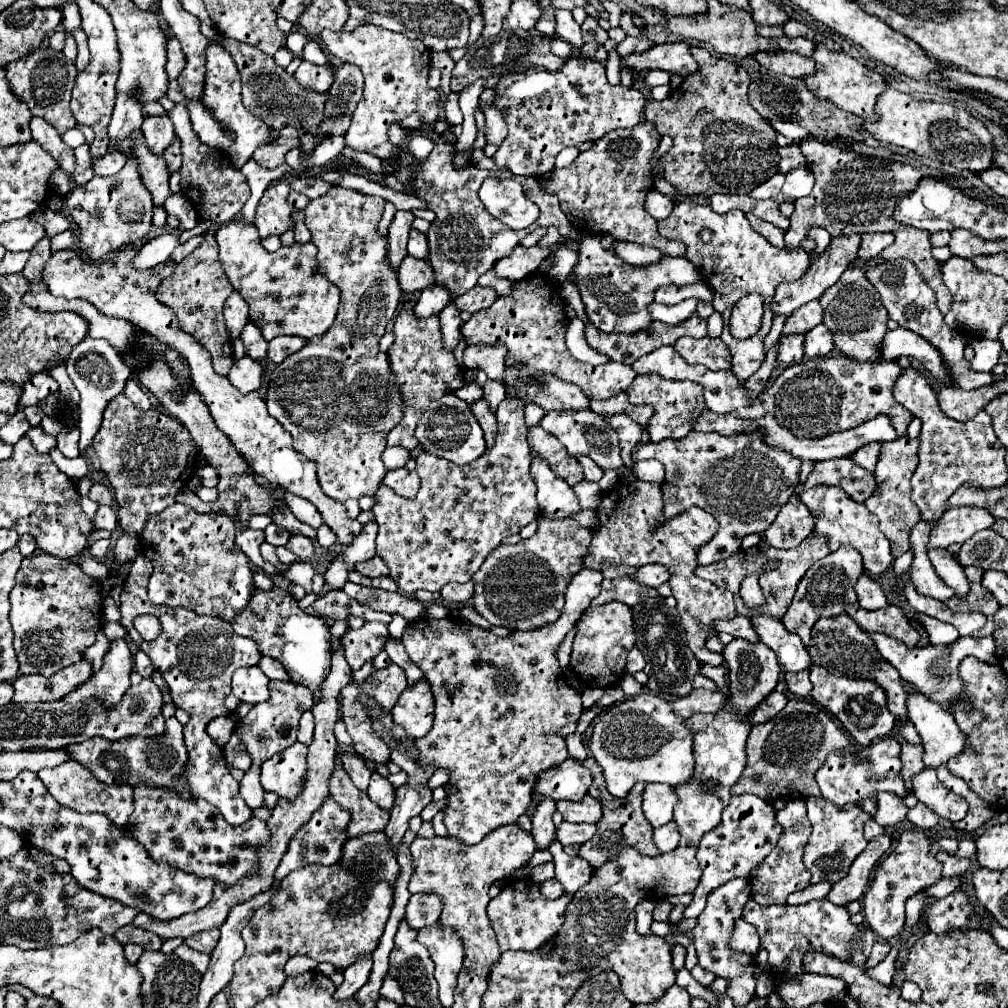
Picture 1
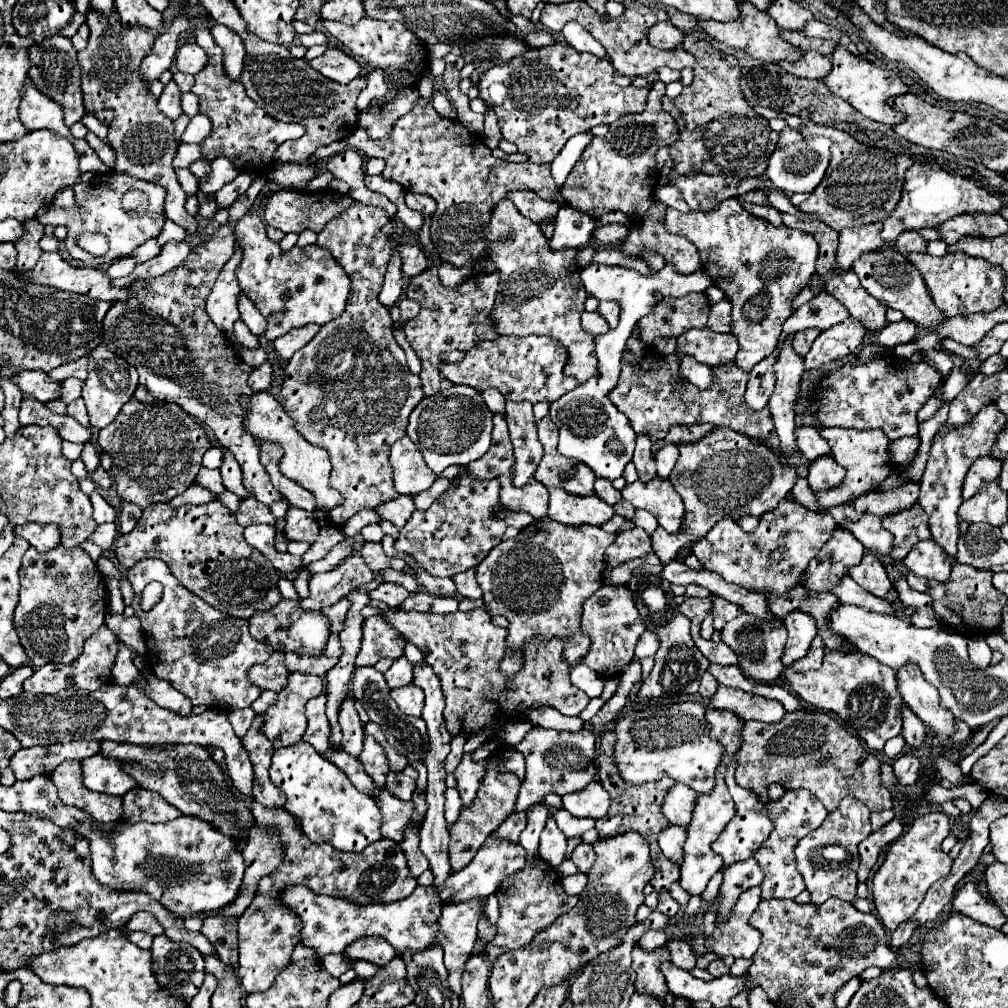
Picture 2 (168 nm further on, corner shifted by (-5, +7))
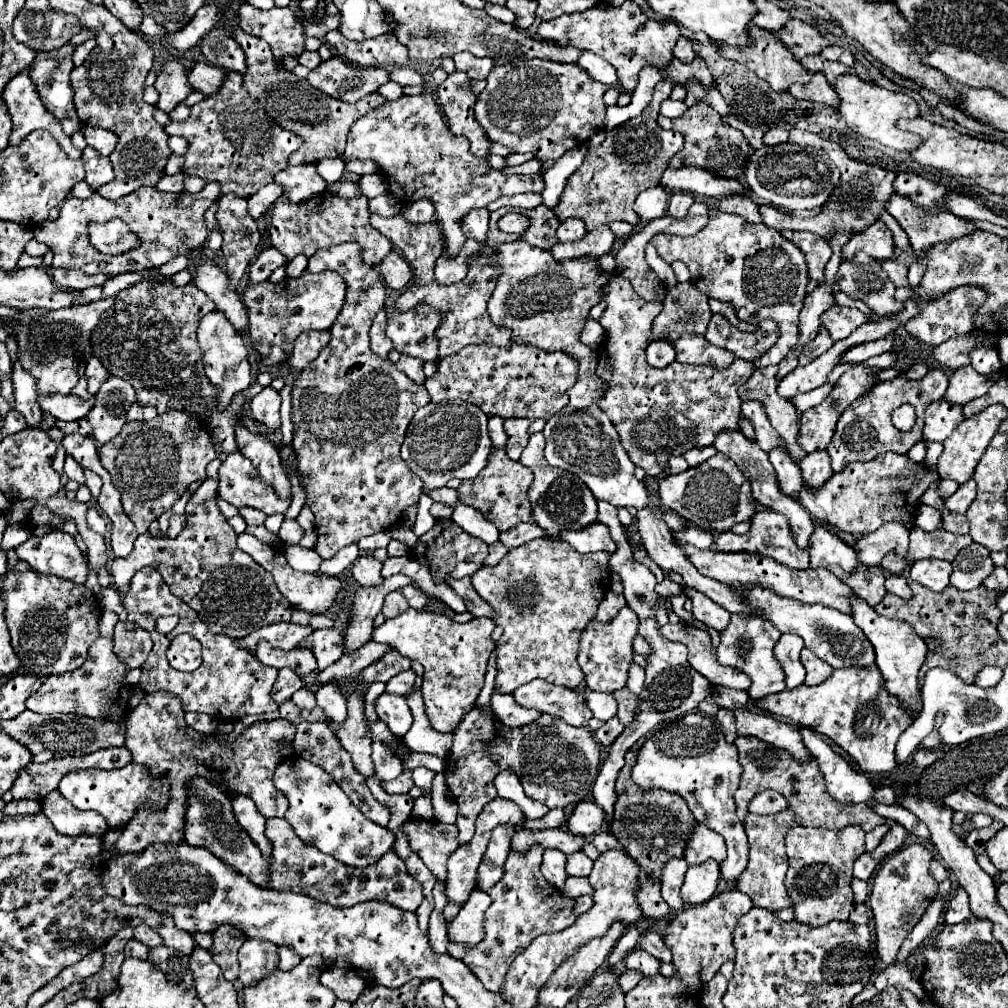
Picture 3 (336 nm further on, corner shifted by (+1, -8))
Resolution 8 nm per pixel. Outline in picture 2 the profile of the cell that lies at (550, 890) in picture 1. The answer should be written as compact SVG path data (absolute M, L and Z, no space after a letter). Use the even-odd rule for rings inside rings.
M572 874L572 876L562 878L562 888L566 894L580 894L584 890L586 882L588 882L586 874Z

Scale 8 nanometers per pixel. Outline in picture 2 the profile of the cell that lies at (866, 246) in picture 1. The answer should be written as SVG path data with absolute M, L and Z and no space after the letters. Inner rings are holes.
M914 164L906 170L906 182L902 188L902 198L892 212L892 216L884 222L884 230L880 232L886 242L894 242L900 232L904 230L918 230L918 228L936 228L946 220L960 216L960 214L996 214L1000 212L1002 204L996 200L994 194L988 194L984 188L976 186L972 180L962 176L952 176L944 172L938 164Z

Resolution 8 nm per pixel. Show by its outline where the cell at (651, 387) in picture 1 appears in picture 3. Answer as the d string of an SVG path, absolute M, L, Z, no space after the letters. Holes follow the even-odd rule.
M710 445L710 447L702 447L702 449L690 449L690 451L684 453L686 461L688 461L692 467L698 467L698 465L704 463L706 459L710 459L712 455L716 455L716 451L714 451L712 445Z

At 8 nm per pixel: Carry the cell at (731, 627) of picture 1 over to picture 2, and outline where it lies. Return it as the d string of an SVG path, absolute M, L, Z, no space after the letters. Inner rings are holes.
M716 598L714 600L714 628L716 630L722 630L724 624L728 624L730 620L738 618L742 612L742 608L738 608L736 604L728 602L728 600L722 600L722 598Z

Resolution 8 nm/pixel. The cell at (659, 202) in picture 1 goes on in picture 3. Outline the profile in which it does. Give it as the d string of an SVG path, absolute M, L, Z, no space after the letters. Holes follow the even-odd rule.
M684 191L674 193L674 195L670 197L670 203L668 203L668 213L670 213L674 219L684 219L692 203L694 203L694 195L692 195L692 193L684 193Z

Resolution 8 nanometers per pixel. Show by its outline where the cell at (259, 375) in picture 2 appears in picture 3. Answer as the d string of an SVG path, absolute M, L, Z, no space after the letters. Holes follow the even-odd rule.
M264 387L250 403L252 417L258 423L266 425L270 431L278 431L280 429L280 403L282 403L282 397L272 387Z

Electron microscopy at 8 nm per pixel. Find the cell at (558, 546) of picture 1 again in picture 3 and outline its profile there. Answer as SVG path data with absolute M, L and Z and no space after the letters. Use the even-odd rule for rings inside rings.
M548 537L532 539L524 547L510 549L508 555L494 567L482 567L472 575L472 585L484 601L488 601L494 611L494 623L504 627L502 637L496 643L498 649L498 675L494 689L500 693L514 693L520 685L532 679L544 679L568 689L576 689L584 681L584 673L576 661L580 633L586 623L594 619L598 603L604 599L610 587L608 553L578 553L572 545L564 541L552 541Z

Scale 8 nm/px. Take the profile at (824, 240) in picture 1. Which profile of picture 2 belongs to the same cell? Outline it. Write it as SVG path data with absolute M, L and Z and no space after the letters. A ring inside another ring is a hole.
M764 188L766 192L768 192L768 196L770 196L770 204L776 208L776 210L780 210L780 212L788 213L793 215L801 220L804 220L805 217L810 217L813 220L819 218L816 214L806 214L800 211L796 206L790 204L790 200L788 200L788 196L782 196L780 192L774 192L774 190L768 190L768 188Z

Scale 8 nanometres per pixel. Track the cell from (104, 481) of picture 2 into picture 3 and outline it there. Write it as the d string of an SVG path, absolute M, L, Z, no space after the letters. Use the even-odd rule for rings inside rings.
M84 469L84 475L86 475L86 485L88 485L88 489L92 491L92 497L96 499L98 495L100 495L100 487L102 487L102 479L96 475L96 473L92 473L90 469Z

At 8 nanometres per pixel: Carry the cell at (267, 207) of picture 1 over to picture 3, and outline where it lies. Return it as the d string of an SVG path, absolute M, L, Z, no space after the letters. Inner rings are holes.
M320 193L302 203L290 203L286 197L280 197L272 209L270 241L272 247L276 247L288 259L294 259L296 255L312 257L318 249L346 241L356 241L362 247L364 263L378 265L392 251L392 243L384 235L380 235L380 231L376 231L368 219L370 209L366 195L348 199L332 193Z

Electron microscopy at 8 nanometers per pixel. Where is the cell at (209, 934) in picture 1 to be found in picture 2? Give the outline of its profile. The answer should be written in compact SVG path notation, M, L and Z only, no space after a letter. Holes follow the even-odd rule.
M208 916L202 924L202 934L210 940L216 954L222 962L232 964L236 968L238 964L238 932L236 926L238 918L224 918L224 916Z

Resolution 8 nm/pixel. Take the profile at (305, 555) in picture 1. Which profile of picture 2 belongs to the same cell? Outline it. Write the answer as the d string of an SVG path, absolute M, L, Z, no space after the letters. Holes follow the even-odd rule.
M290 506L288 514L286 514L286 528L284 528L284 536L288 540L294 542L316 542L320 534L318 522L310 512L304 512L300 508Z

